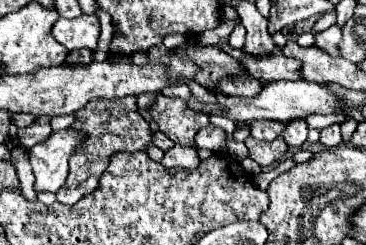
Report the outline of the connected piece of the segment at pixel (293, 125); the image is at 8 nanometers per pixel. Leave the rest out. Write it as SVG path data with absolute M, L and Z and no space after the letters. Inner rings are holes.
M304 119L288 121L282 137L288 139L288 141L286 141L288 147L294 147L294 145L300 147L300 145L306 141L306 137L308 137L308 125L306 125L306 121L304 121ZM294 139L296 139L296 143L294 143Z

